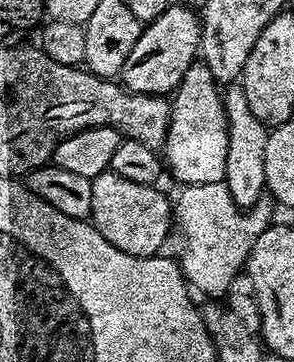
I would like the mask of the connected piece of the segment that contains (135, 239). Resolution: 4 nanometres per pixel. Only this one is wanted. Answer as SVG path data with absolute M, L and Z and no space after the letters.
M105 172L91 178L93 203L91 204L90 224L113 247L138 257L154 257L167 241L173 229L173 201L155 185L132 183L121 179L121 175Z

